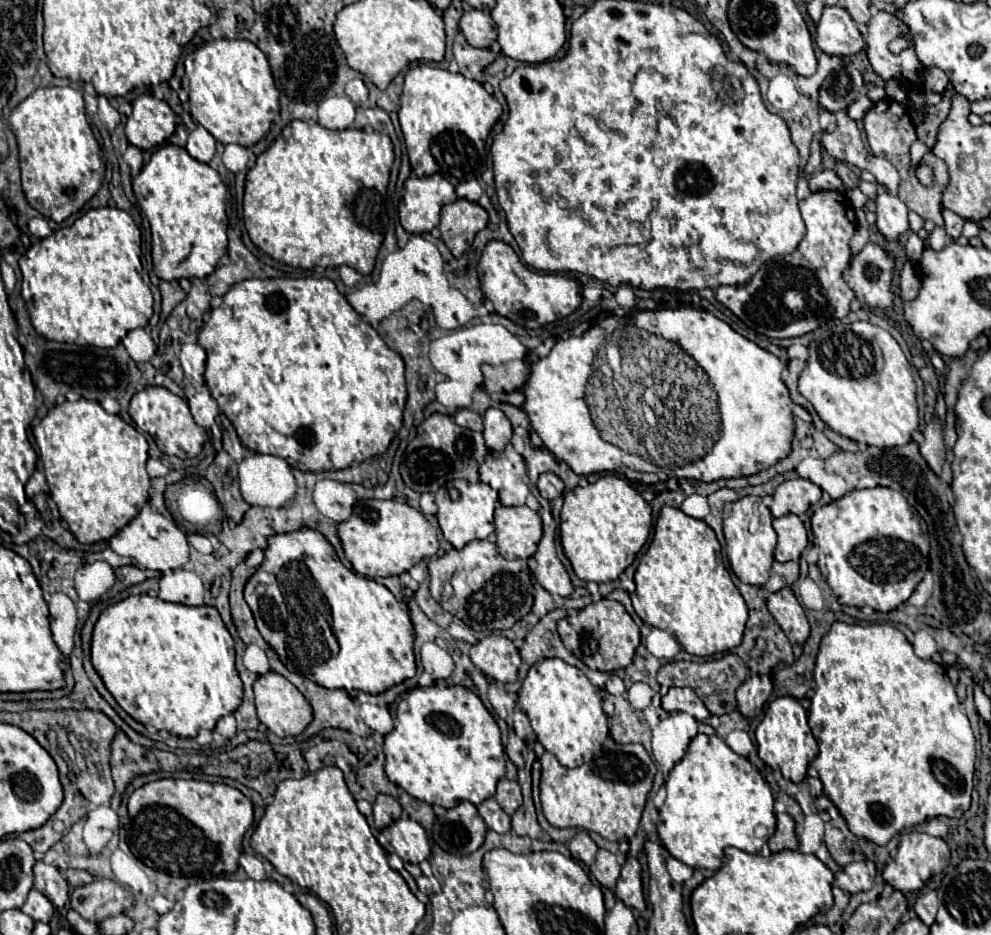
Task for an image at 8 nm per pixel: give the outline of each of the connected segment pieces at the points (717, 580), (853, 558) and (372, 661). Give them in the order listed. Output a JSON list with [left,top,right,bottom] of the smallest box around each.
[[630,505,748,657],[812,487,930,613],[244,527,414,695]]

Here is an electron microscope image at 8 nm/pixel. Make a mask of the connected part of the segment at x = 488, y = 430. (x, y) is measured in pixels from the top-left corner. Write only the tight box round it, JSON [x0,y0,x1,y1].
[484,409,512,449]

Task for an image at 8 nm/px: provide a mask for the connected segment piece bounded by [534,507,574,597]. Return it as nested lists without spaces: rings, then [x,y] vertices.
[[[540,507],[538,513],[543,523],[543,537],[542,541],[538,543],[538,551],[534,553],[534,557],[538,561],[538,569],[534,571],[534,577],[548,593],[560,595],[560,597],[570,597],[574,587],[570,583],[570,577],[568,577],[564,565],[558,561],[556,549],[554,549],[556,522],[550,511]]]

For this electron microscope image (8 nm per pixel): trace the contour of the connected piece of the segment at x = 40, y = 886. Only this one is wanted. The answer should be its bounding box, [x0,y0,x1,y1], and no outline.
[34,861,68,909]

